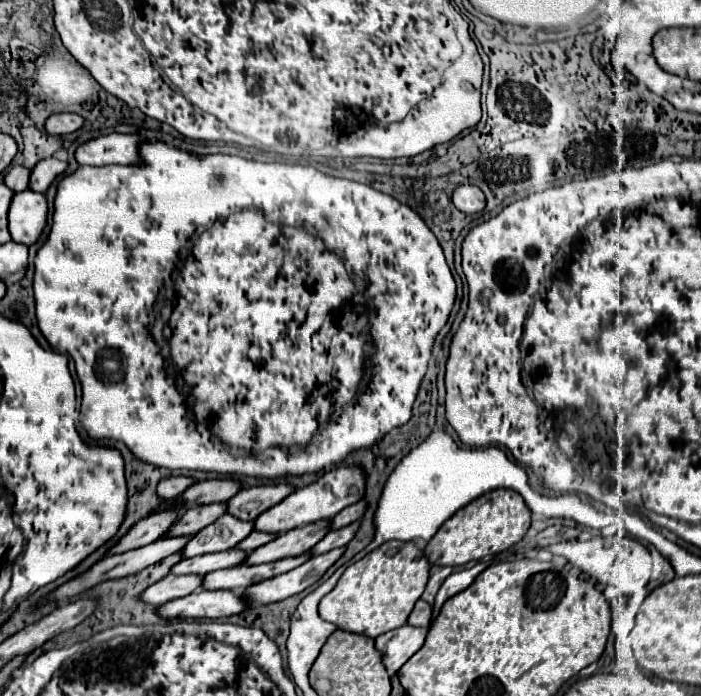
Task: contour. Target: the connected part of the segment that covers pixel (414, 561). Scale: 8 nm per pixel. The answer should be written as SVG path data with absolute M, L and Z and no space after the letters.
M387 541L345 569L335 589L319 603L319 615L343 631L375 639L407 623L413 605L427 585L429 567L425 553L411 541Z

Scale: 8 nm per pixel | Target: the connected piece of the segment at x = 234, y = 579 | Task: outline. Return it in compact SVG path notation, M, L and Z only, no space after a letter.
M299 555L299 557L287 557L265 565L241 565L241 567L227 567L223 571L211 571L211 575L203 577L201 589L229 589L229 591L243 591L255 583L261 583L265 579L271 579L275 575L287 573L301 563L305 563L311 555Z

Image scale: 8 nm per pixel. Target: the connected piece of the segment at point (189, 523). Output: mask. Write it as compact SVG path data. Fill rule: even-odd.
M209 503L201 507L189 507L185 509L177 523L173 523L167 531L167 537L189 537L201 531L203 527L211 525L217 517L225 513L225 503Z

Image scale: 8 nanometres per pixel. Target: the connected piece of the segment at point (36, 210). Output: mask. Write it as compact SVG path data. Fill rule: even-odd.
M31 189L15 193L9 207L9 233L15 243L33 245L47 223L47 199Z

